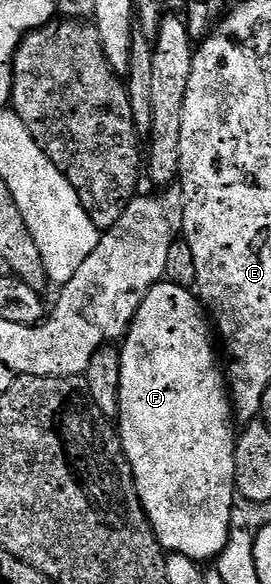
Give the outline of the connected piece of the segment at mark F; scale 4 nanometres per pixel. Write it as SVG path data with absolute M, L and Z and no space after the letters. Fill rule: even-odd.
M160 282L151 287L149 294L145 294L119 348L121 398L117 431L135 479L139 501L164 553L184 556L196 562L214 561L221 554L229 538L231 511L237 506L237 428L234 428L225 372L211 345L211 332L213 336L205 309L192 289Z

